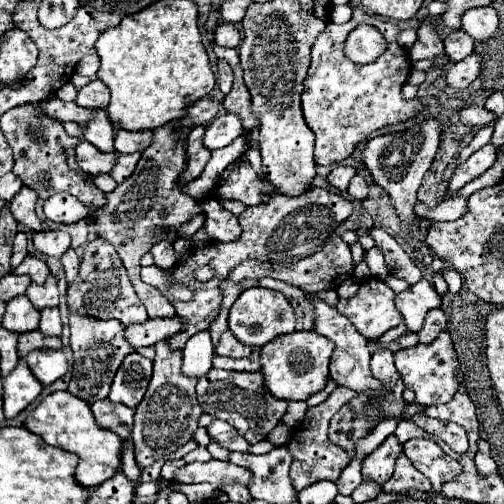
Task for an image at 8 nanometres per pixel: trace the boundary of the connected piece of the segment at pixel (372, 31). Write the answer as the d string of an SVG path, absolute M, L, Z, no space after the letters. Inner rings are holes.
M370 24L356 26L346 42L344 42L344 56L356 64L368 64L376 60L387 49L387 42L378 28Z

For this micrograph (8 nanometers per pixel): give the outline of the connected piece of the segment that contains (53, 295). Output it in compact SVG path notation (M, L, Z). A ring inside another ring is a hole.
M50 274L48 280L40 286L40 284L30 284L26 290L26 296L30 298L30 302L42 310L48 306L58 306L58 286L56 286L56 278Z

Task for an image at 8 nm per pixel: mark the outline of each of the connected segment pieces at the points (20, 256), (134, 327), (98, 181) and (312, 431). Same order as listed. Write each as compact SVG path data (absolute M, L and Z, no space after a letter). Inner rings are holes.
M18 232L16 238L14 238L14 250L12 250L12 268L16 268L24 258L28 256L28 250L26 250L26 234L24 232Z
M178 316L173 318L148 318L142 324L130 324L126 328L126 338L130 340L132 348L140 346L154 346L156 342L170 338L182 330L183 323Z
M98 174L98 176L92 176L94 184L102 190L102 192L112 192L116 188L116 182L108 176L108 174Z
M338 386L322 404L308 408L302 424L292 430L292 438L286 446L288 446L288 450L294 458L292 466L290 466L290 478L292 478L292 486L294 486L296 492L300 492L300 490L304 490L304 488L308 488L308 486L312 486L314 482L320 482L320 480L336 482L340 472L350 464L350 454L346 454L336 444L330 444L328 422L346 402L350 402L356 396L358 394L354 390L350 390L346 386Z

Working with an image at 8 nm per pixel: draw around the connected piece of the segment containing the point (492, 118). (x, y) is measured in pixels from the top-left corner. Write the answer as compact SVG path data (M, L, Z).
M470 106L470 108L462 108L460 110L460 120L468 126L486 126L486 124L494 124L498 120L498 116L490 110L478 108L478 106Z

